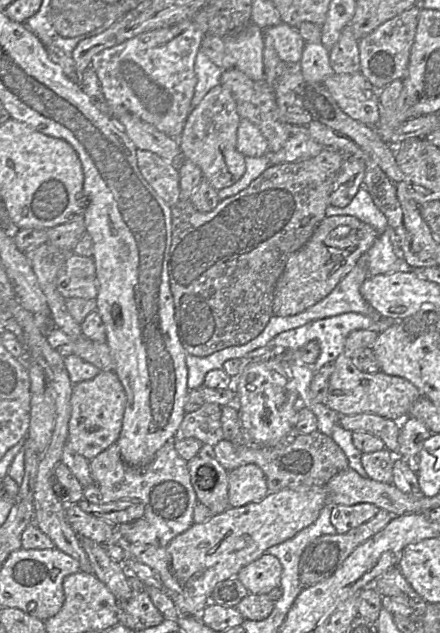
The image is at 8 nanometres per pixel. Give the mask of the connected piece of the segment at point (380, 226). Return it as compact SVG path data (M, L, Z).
M361 187L352 201L343 208L328 206L325 217L352 216L372 226L380 235L389 230L385 215L376 207L369 192Z

